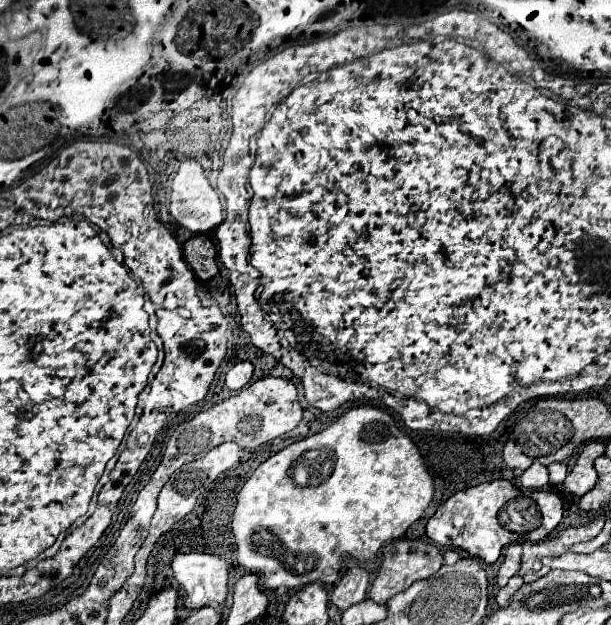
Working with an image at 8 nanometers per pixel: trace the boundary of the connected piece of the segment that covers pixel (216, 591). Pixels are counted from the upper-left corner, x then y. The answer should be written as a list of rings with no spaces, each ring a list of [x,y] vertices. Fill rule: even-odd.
[[[177,554],[171,560],[173,578],[187,586],[193,608],[223,604],[227,598],[227,562],[213,554]]]

